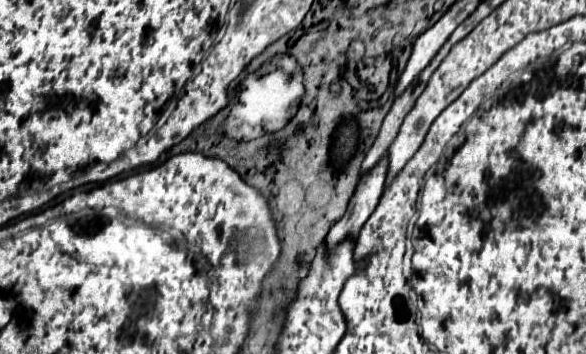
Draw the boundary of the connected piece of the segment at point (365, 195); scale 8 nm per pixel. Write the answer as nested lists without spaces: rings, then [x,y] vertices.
[[[382,155],[382,163],[378,163],[378,167],[374,167],[374,171],[366,175],[366,179],[360,177],[356,191],[348,201],[346,213],[338,223],[332,225],[330,233],[326,235],[326,243],[330,243],[330,247],[346,239],[346,235],[352,235],[354,239],[358,237],[360,227],[366,223],[366,219],[370,217],[370,213],[376,209],[380,201],[384,181],[386,181],[386,155]]]

